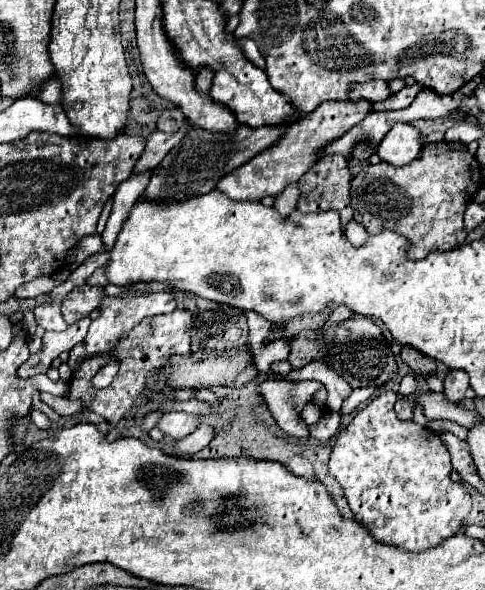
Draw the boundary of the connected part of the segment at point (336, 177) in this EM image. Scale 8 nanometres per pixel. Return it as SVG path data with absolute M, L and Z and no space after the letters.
M325 155L321 157L309 173L305 173L299 179L299 203L297 209L303 213L311 211L325 211L325 209L337 209L341 215L341 225L347 225L349 219L353 219L353 207L351 207L351 171L347 165L347 159L343 155Z

